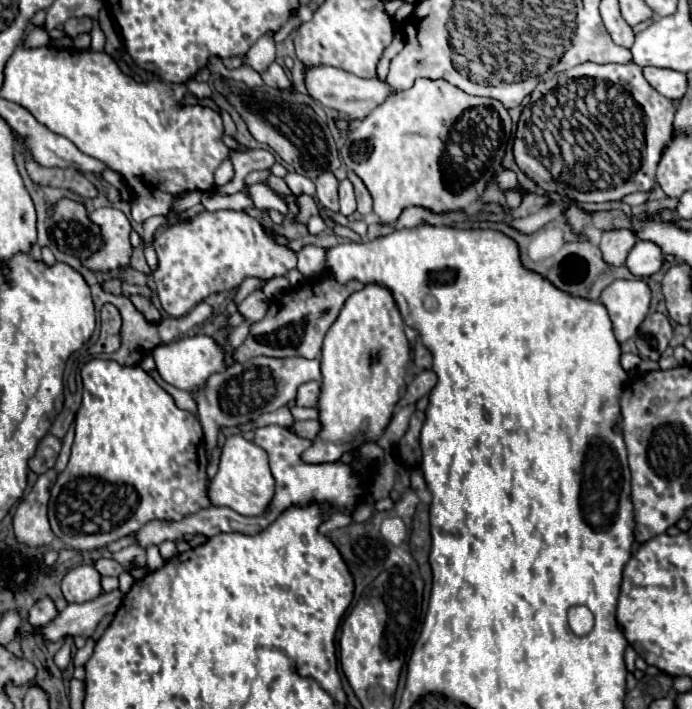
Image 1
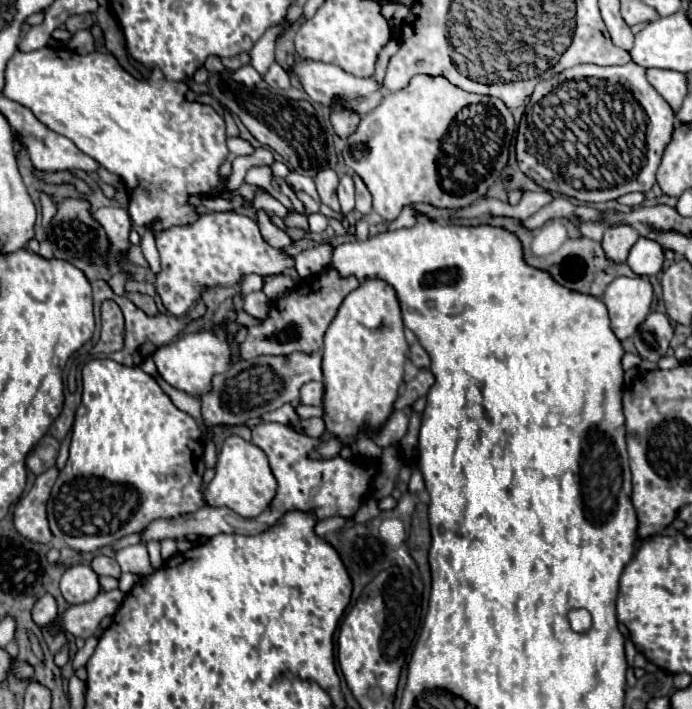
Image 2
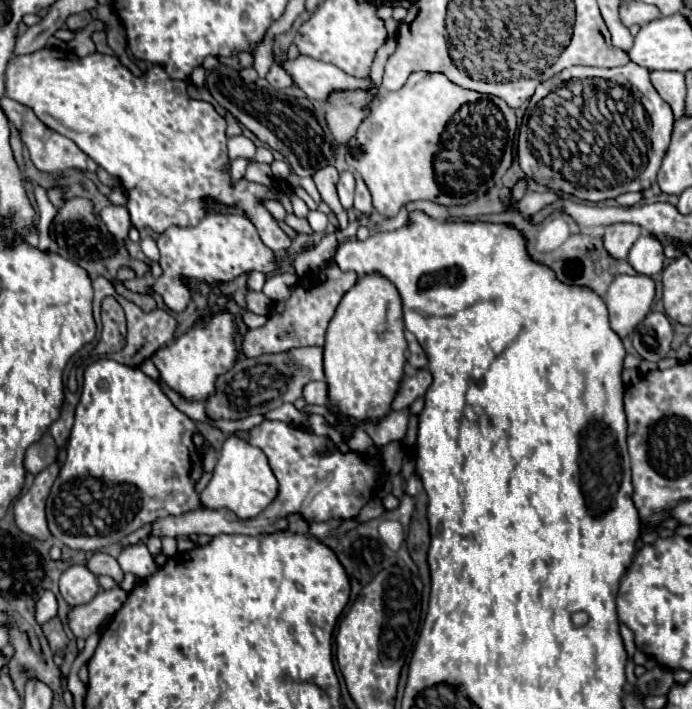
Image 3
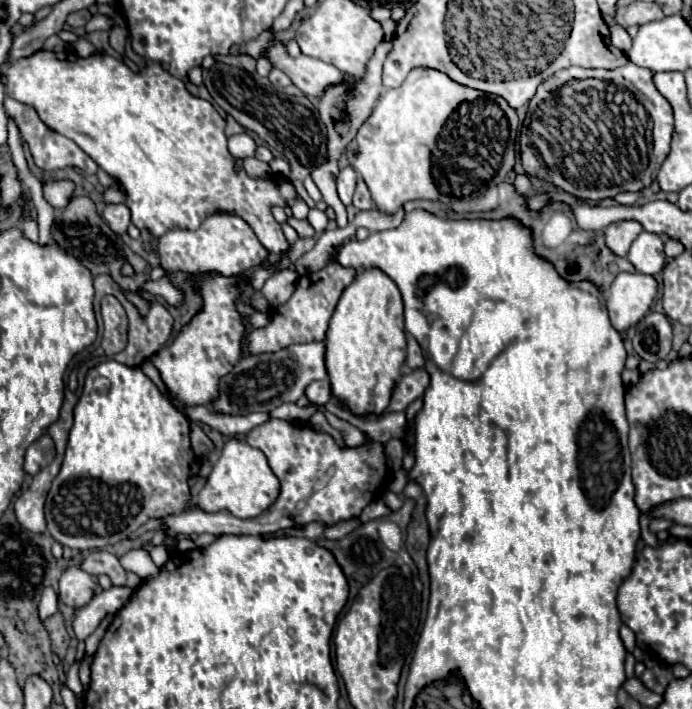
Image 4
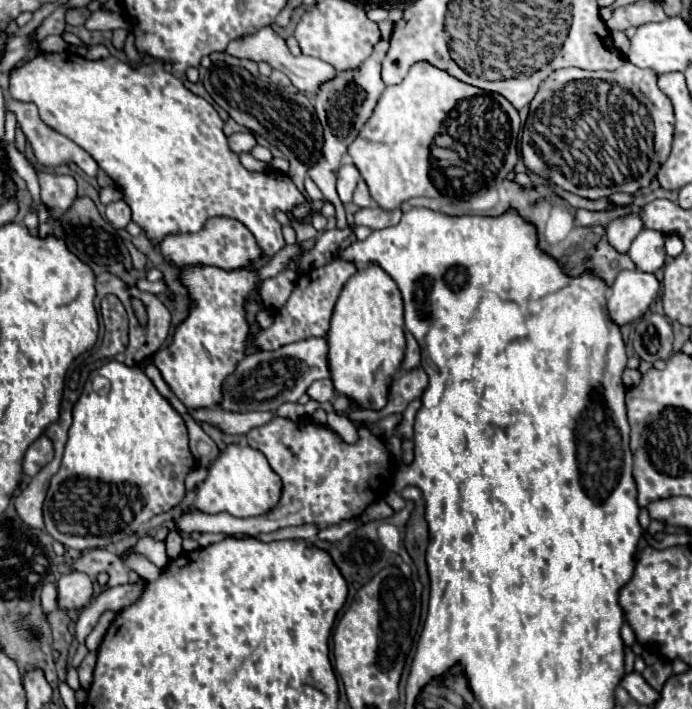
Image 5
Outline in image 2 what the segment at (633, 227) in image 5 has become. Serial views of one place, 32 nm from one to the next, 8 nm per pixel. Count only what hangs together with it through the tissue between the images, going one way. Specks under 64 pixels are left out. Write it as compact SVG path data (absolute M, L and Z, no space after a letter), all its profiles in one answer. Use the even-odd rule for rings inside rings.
M620 224L620 226L608 226L604 230L602 236L602 248L604 254L608 256L608 260L622 264L628 258L630 248L636 244L636 240L640 238L640 232L628 224Z

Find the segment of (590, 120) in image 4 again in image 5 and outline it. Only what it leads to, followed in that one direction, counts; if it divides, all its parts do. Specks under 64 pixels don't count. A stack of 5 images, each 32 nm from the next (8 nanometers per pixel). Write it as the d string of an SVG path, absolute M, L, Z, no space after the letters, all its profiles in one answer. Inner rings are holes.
M626 62L622 68L612 72L568 68L552 72L540 84L534 100L530 102L530 114L522 130L522 160L530 172L548 178L556 186L588 200L600 200L616 192L634 194L640 188L648 188L656 178L658 168L670 154L672 134L672 104L656 86L654 70L636 68L632 62Z

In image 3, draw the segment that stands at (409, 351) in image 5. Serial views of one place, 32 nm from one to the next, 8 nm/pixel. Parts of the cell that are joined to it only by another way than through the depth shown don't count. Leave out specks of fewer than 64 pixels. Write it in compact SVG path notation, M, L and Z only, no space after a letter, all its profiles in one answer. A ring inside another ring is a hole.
M412 340L412 342L408 344L408 350L410 350L408 362L410 362L414 368L426 368L426 366L428 366L428 356L426 356L426 352L420 348L418 340Z

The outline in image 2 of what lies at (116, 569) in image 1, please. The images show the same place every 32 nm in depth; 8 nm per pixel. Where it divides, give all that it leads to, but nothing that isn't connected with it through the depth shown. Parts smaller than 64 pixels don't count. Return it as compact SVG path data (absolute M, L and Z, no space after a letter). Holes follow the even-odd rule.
M98 556L92 560L92 568L94 572L98 572L100 576L114 576L114 578L120 578L122 570L118 566L118 562L114 558L106 558L106 556Z

